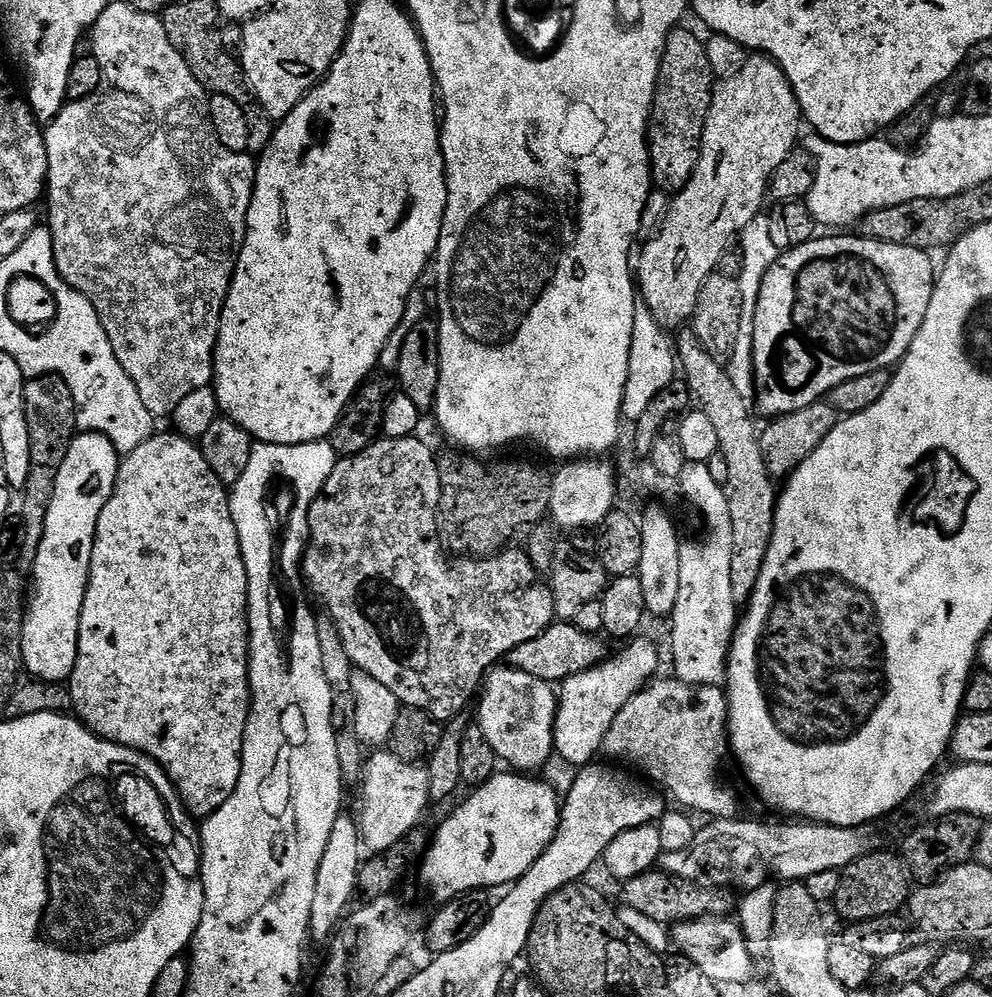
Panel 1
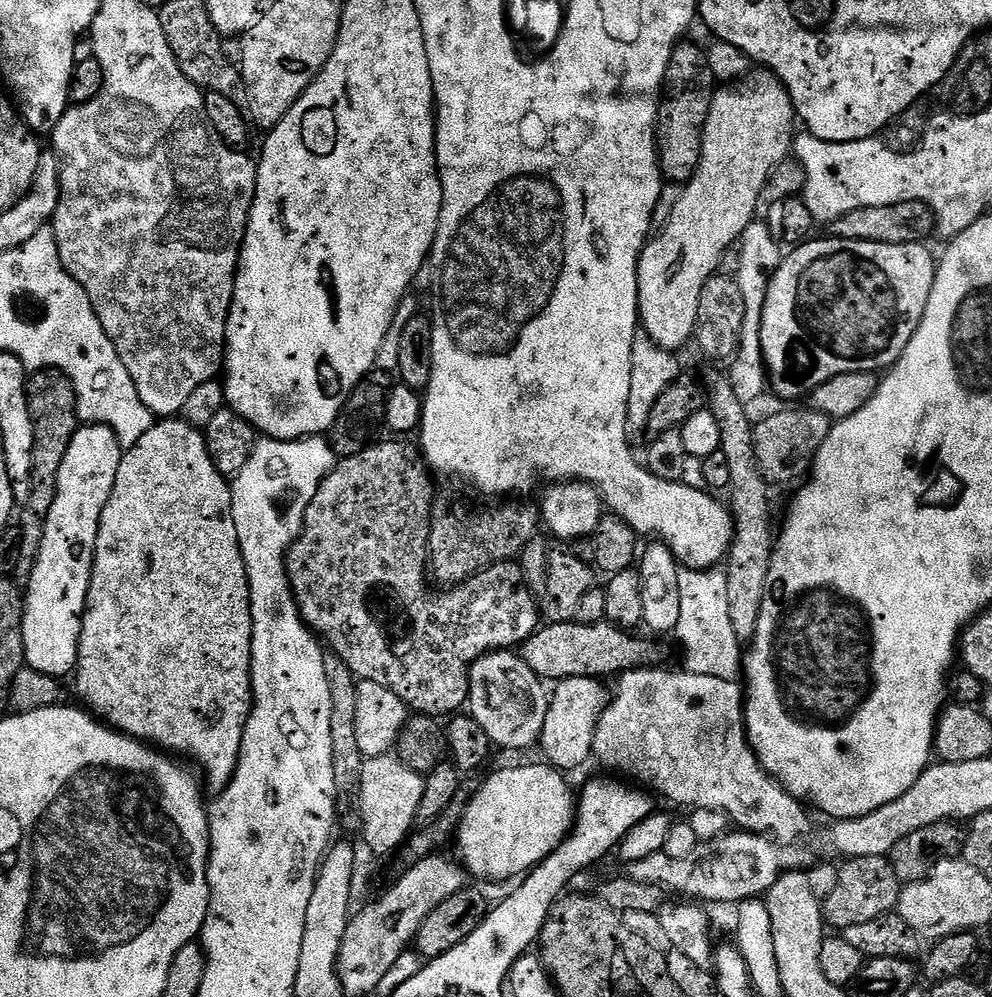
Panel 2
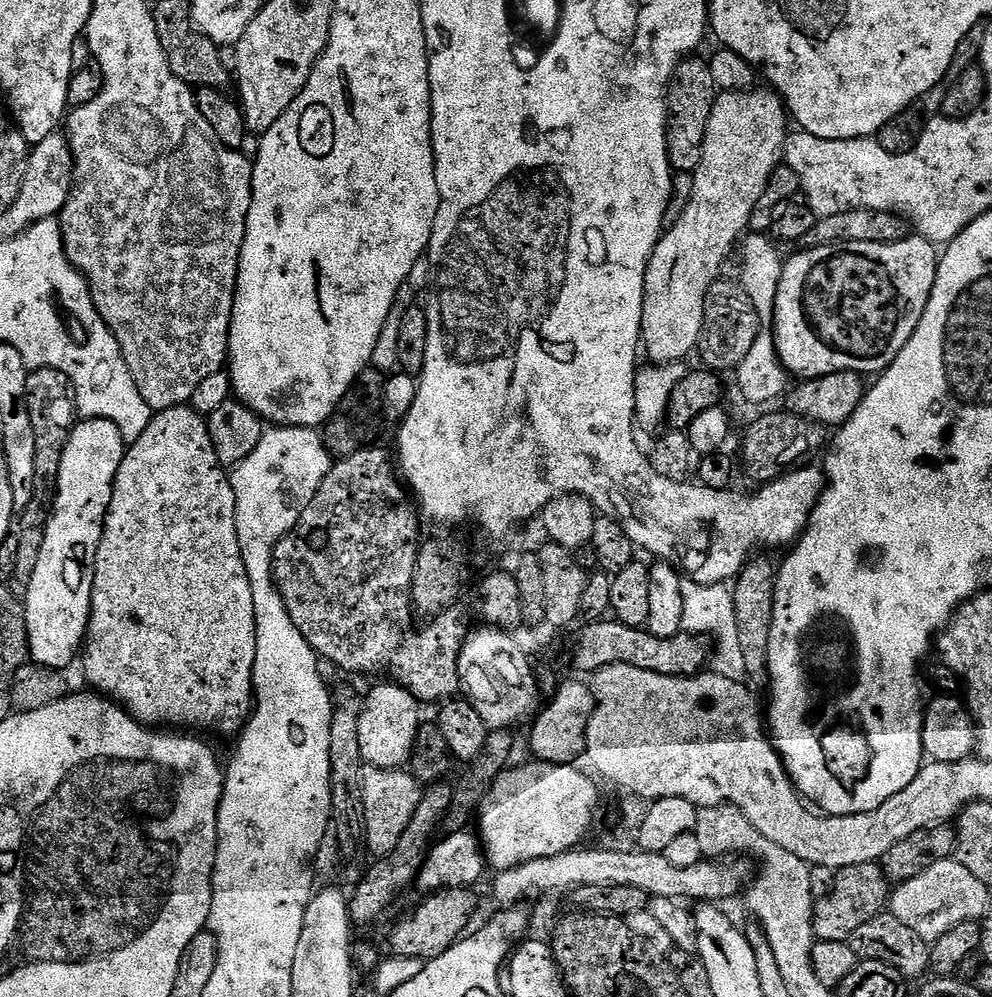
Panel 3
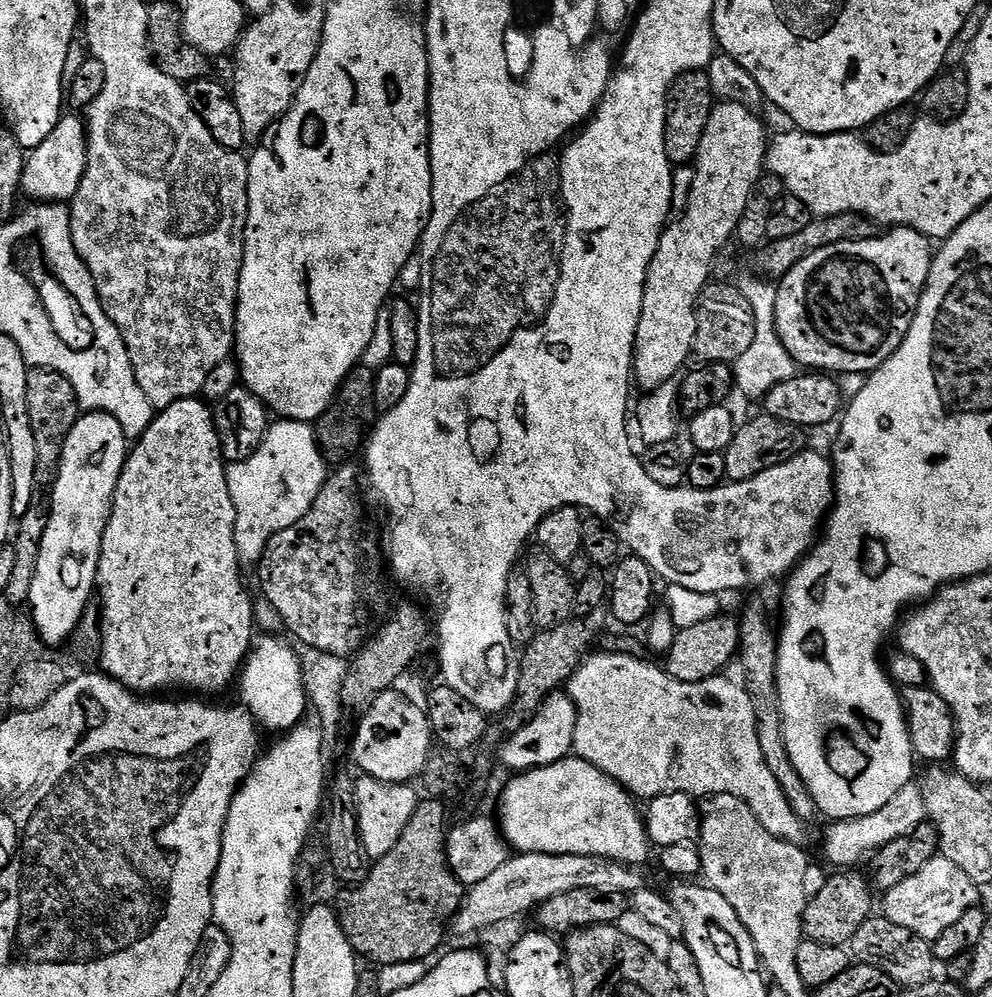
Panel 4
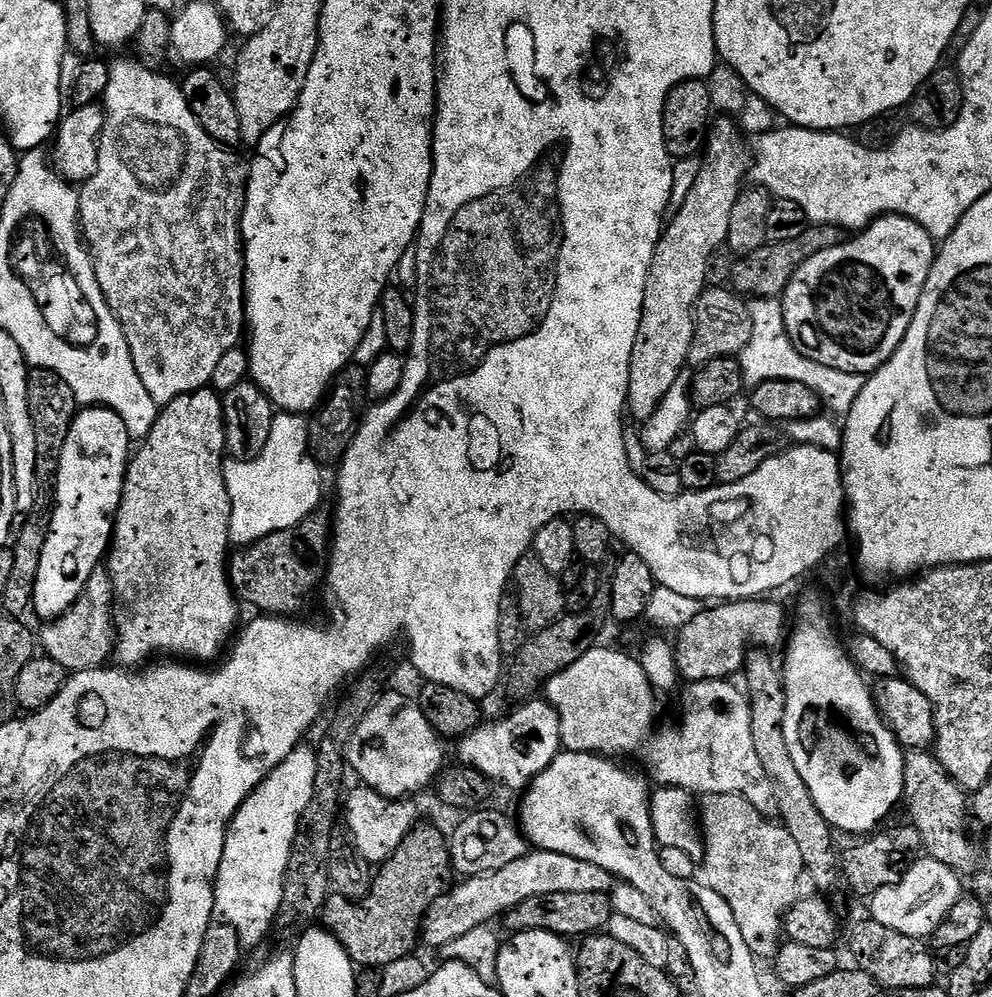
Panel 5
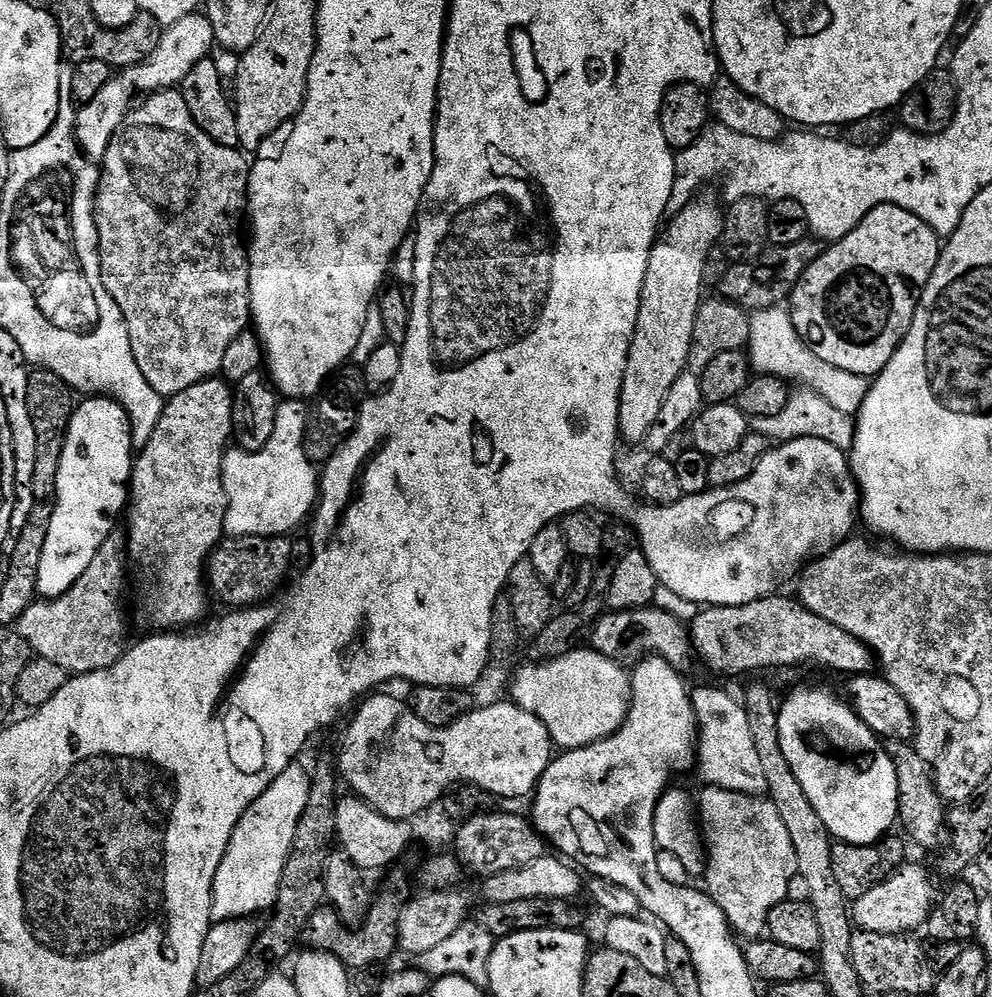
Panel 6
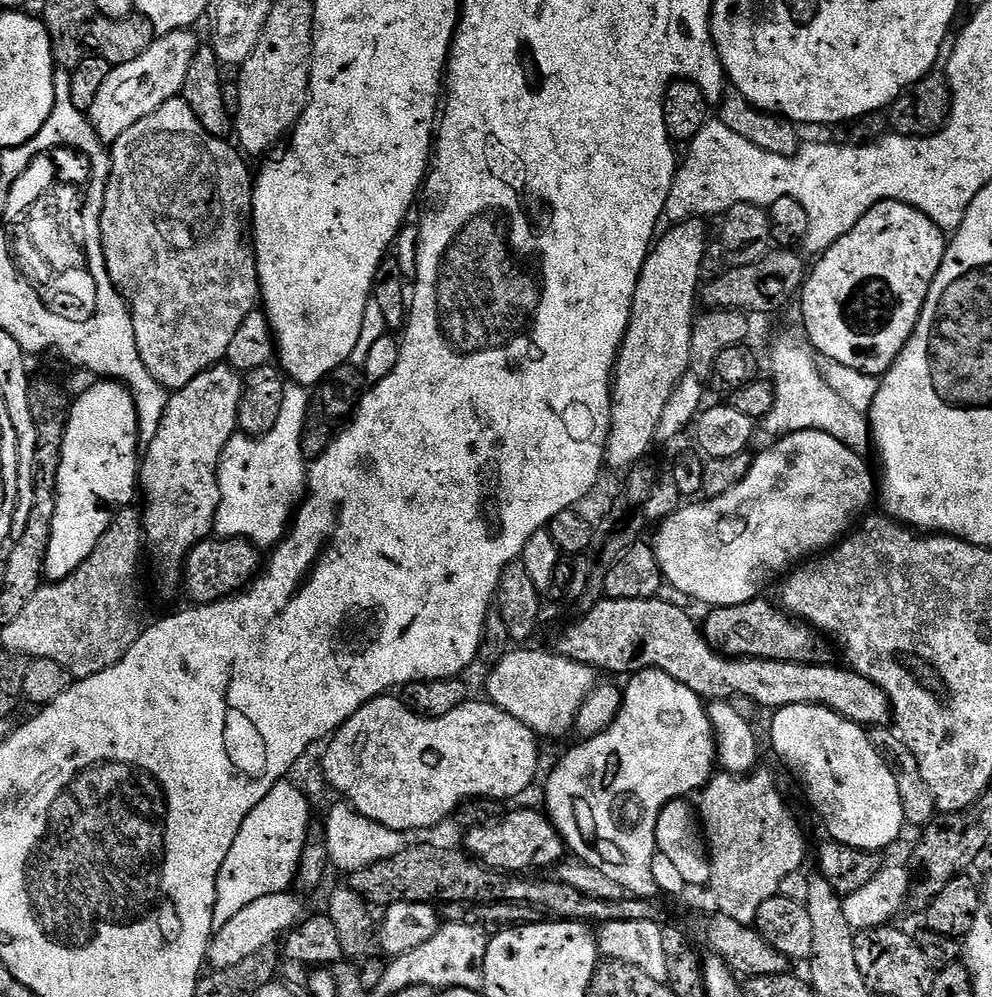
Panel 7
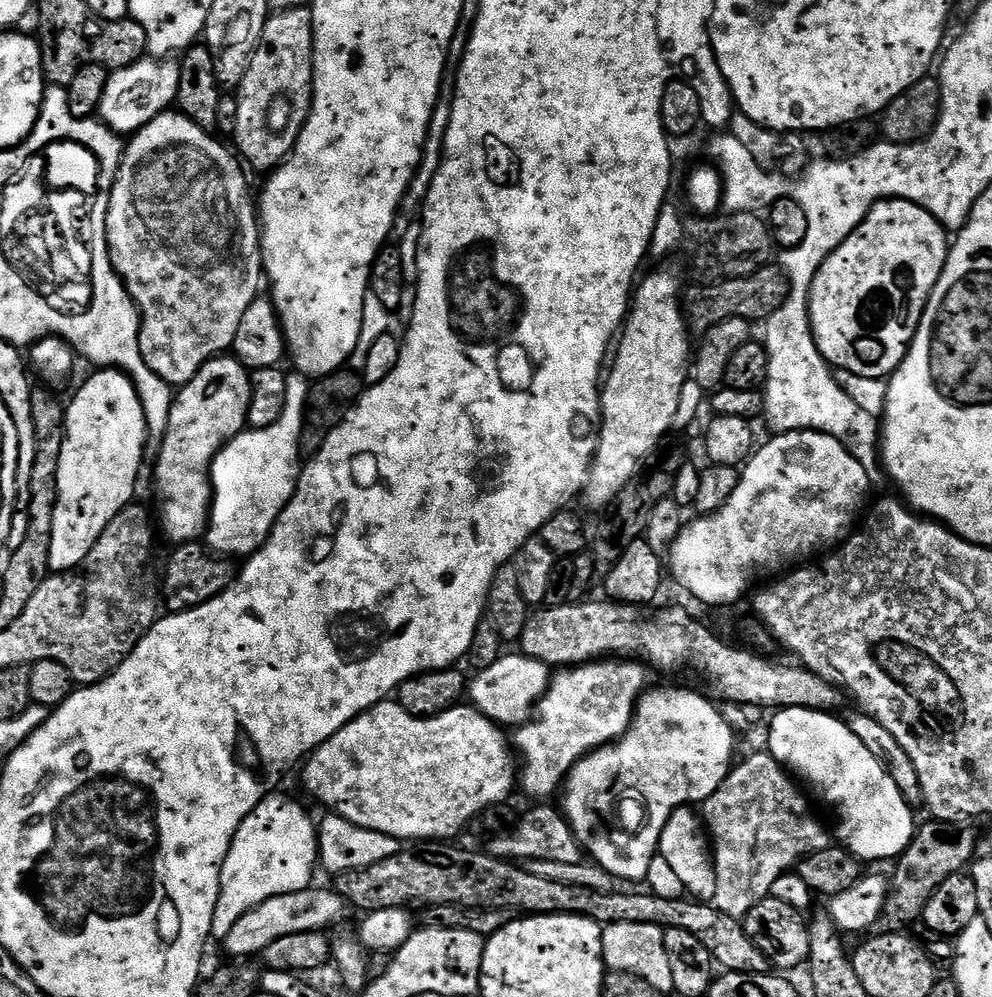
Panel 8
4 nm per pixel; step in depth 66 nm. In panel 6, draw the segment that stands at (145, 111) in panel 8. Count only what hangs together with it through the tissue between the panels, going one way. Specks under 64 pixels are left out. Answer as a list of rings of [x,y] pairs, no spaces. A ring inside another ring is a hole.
[[[193,14],[182,18],[182,22],[167,25],[161,31],[158,50],[150,54],[145,64],[135,64],[113,75],[109,83],[99,90],[90,102],[79,105],[76,113],[76,140],[89,160],[102,162],[110,146],[110,138],[118,130],[137,98],[145,94],[175,89],[198,62],[209,59],[216,39],[207,15]]]

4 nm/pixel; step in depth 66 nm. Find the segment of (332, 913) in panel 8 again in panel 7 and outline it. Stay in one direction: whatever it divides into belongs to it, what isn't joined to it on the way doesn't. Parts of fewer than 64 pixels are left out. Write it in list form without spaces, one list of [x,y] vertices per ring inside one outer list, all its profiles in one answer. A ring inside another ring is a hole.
[[[291,891],[266,894],[266,898],[250,902],[250,906],[238,910],[234,918],[219,925],[213,931],[212,940],[208,944],[207,967],[218,971],[227,970],[238,962],[244,962],[250,955],[260,954],[264,947],[275,945],[281,937],[291,932],[306,916],[303,902],[292,895]]]

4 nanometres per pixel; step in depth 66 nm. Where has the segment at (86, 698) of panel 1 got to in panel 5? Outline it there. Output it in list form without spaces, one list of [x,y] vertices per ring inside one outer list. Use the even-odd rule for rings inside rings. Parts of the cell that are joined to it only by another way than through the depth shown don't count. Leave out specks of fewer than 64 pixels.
[[[207,387],[194,390],[190,394],[182,394],[182,398],[174,398],[174,402],[163,405],[163,407],[159,409],[158,415],[155,419],[151,421],[151,424],[152,429],[148,432],[148,441],[146,441],[145,444],[137,450],[137,452],[135,449],[134,455],[128,461],[128,473],[124,475],[124,489],[122,490],[120,505],[116,511],[116,522],[112,529],[112,543],[110,545],[110,551],[106,556],[106,570],[112,579],[112,599],[114,601],[114,619],[116,622],[116,650],[114,653],[114,660],[117,665],[123,666],[128,670],[136,670],[141,666],[147,665],[153,658],[159,657],[156,656],[159,652],[169,652],[169,654],[172,655],[169,657],[183,658],[188,662],[219,661],[222,653],[229,647],[230,641],[237,635],[238,623],[236,624],[236,619],[239,618],[240,611],[242,611],[241,605],[236,599],[236,594],[232,590],[232,583],[228,580],[228,561],[230,559],[230,541],[232,539],[232,535],[230,534],[230,514],[232,513],[232,507],[230,506],[230,494],[226,490],[226,482],[224,481],[224,461],[226,459],[226,449],[224,446],[224,401],[221,393],[213,390],[211,387]]]

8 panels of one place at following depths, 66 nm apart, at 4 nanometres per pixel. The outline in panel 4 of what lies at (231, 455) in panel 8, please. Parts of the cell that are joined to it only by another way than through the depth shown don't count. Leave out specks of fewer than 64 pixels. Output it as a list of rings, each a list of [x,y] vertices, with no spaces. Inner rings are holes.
[[[277,419],[269,423],[262,446],[255,453],[242,462],[228,464],[227,469],[230,498],[236,511],[236,549],[241,565],[256,566],[270,538],[301,520],[322,490],[326,465],[316,445],[316,429],[307,420]]]

